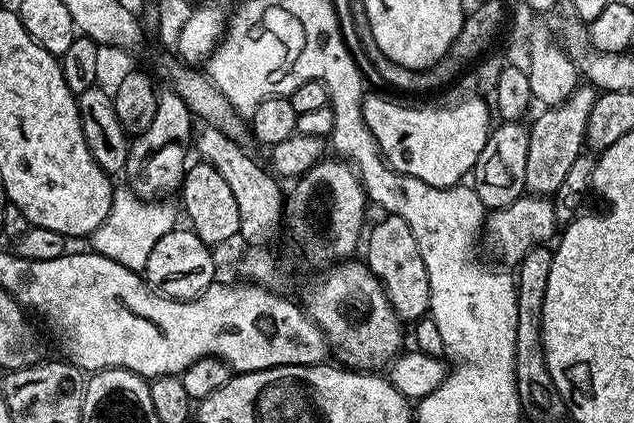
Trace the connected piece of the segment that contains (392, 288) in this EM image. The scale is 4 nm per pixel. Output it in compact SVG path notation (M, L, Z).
M392 215L382 218L373 230L368 230L367 240L363 245L363 260L379 279L397 316L402 322L413 323L429 312L431 283L427 279L427 266L423 263L423 255L419 255L419 243L415 243L415 235L411 227L407 227L405 220Z

